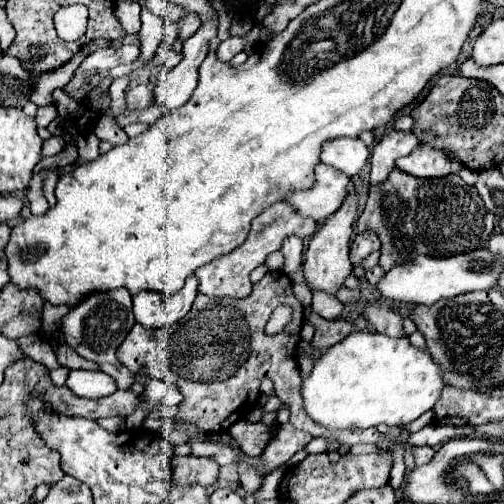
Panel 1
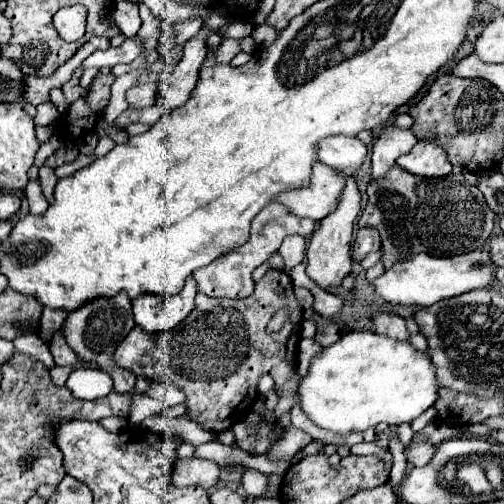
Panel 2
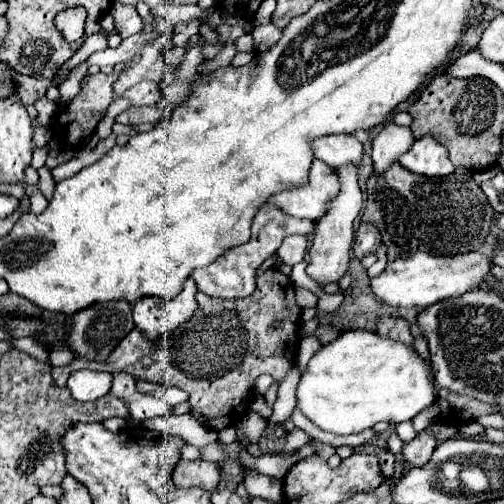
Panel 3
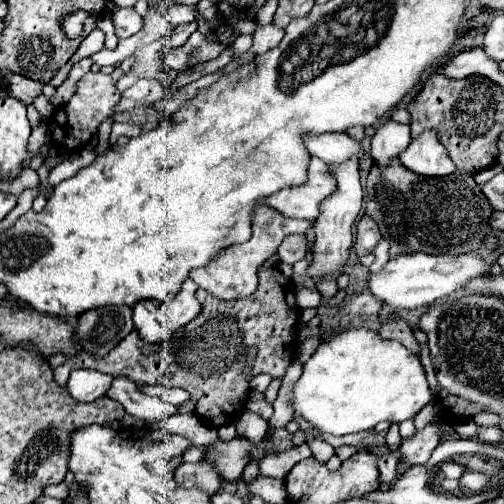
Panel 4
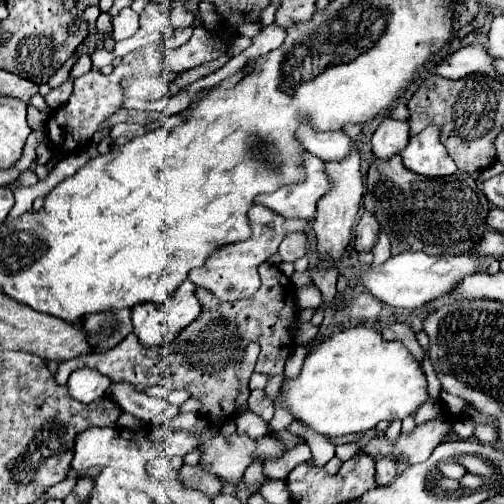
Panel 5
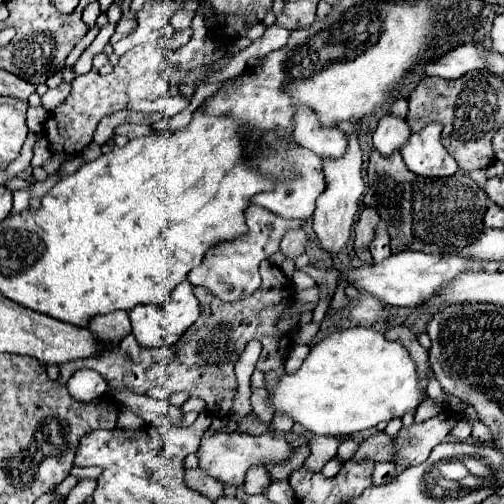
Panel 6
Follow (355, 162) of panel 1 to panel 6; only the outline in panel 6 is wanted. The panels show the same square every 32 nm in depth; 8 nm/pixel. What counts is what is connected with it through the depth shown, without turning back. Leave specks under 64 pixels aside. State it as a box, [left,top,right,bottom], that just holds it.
[294,108,348,158]

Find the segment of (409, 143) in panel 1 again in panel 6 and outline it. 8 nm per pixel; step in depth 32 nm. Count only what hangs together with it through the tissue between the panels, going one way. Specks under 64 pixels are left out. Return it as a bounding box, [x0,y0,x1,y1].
[372,114,410,156]

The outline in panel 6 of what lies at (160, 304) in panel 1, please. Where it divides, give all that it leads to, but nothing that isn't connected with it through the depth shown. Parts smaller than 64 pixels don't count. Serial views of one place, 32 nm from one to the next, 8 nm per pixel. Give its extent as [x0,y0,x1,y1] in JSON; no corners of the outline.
[130,282,200,348]

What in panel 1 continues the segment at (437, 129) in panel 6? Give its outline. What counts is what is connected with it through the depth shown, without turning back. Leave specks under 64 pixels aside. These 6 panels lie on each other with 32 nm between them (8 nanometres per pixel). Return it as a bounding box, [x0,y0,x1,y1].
[396,146,450,178]

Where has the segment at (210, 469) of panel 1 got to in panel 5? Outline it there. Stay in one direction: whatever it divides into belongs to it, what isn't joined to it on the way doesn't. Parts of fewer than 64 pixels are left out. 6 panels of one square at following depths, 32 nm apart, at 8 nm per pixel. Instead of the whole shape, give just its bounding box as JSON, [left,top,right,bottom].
[180,464,222,498]

